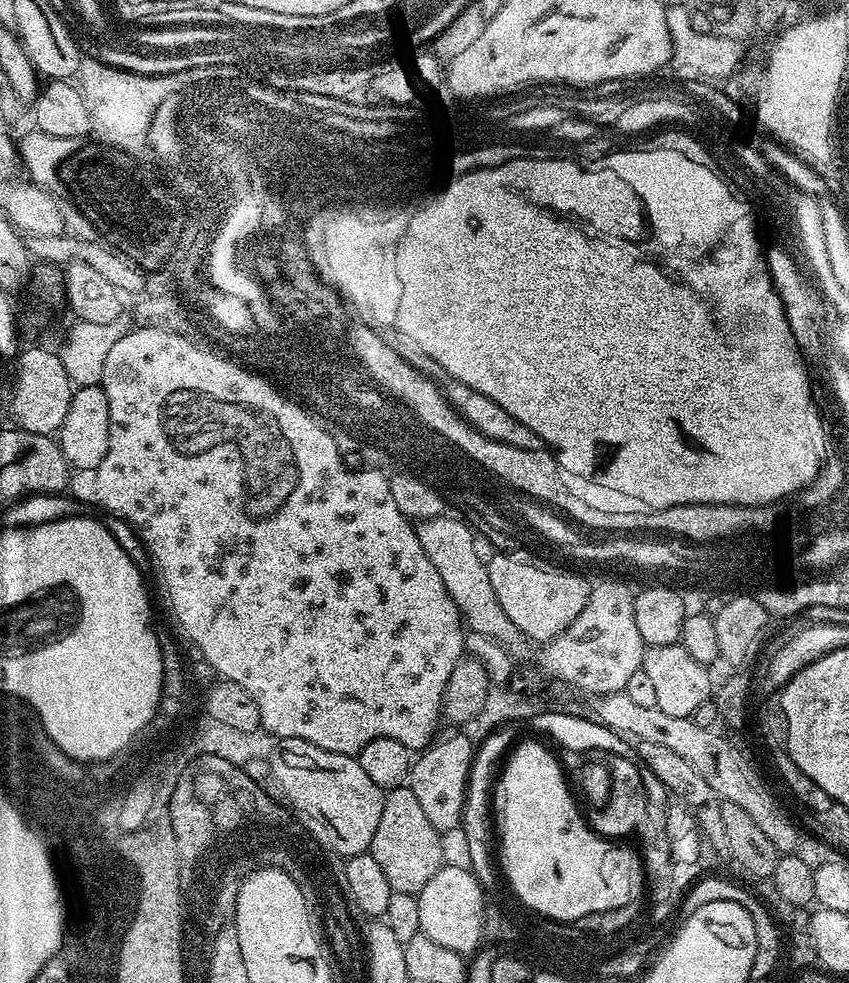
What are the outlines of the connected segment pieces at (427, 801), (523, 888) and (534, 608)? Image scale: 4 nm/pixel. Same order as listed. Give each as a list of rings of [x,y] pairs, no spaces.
[[[463,734],[439,740],[429,744],[413,759],[407,783],[412,789],[414,798],[418,798],[418,803],[422,805],[426,818],[430,818],[430,826],[434,826],[441,834],[448,834],[451,828],[456,830],[460,827],[460,815],[463,812],[474,745]]]
[[[532,740],[519,744],[507,753],[508,765],[504,768],[504,777],[498,780],[498,788],[500,784],[504,791],[504,825],[498,828],[498,846],[500,842],[500,860],[504,863],[509,886],[526,907],[541,912],[541,917],[549,921],[573,921],[594,914],[598,906],[613,905],[622,894],[620,864],[614,854],[616,844],[597,836],[589,821],[580,817],[559,762]]]
[[[496,556],[487,561],[490,583],[498,596],[503,610],[510,622],[530,641],[547,642],[562,634],[582,614],[590,591],[589,581],[575,576],[572,572],[563,572],[563,567],[543,568],[540,564],[531,564],[528,560],[515,560],[512,556]]]

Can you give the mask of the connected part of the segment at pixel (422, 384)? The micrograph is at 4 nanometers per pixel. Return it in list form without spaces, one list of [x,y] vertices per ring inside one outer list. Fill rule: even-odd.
[[[371,332],[362,337],[362,347],[364,357],[369,365],[369,369],[381,383],[392,388],[396,395],[401,399],[408,400],[412,407],[416,408],[420,416],[424,417],[432,427],[437,431],[444,432],[447,440],[459,440],[464,451],[469,455],[476,456],[477,460],[484,461],[489,468],[495,469],[500,475],[505,476],[510,481],[510,486],[518,492],[524,493],[532,499],[539,501],[543,505],[551,505],[558,500],[561,492],[559,481],[556,479],[555,468],[552,467],[552,461],[548,458],[548,451],[539,452],[538,450],[518,450],[518,446],[506,446],[497,440],[491,440],[488,436],[481,436],[474,425],[468,423],[463,415],[446,399],[441,398],[438,393],[438,387],[428,376],[424,376],[410,365],[404,358],[398,358],[393,351],[388,351],[388,347],[380,344]]]

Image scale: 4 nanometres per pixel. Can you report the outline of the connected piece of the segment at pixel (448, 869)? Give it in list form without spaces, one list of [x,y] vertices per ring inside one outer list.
[[[449,863],[439,868],[426,882],[426,886],[416,896],[418,902],[418,922],[420,930],[434,938],[446,950],[454,950],[461,954],[472,954],[482,944],[483,910],[486,895],[475,875],[467,867],[459,868],[458,865]]]

